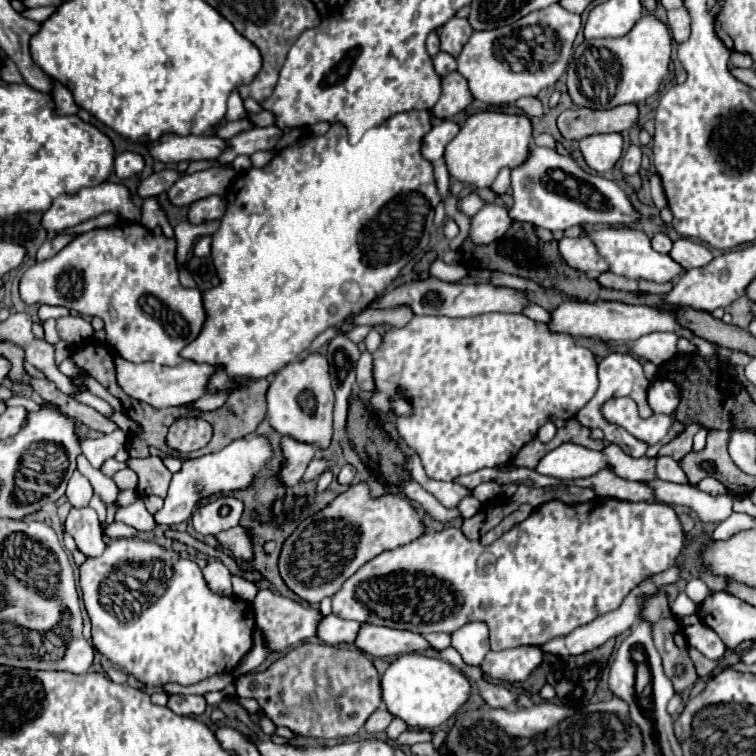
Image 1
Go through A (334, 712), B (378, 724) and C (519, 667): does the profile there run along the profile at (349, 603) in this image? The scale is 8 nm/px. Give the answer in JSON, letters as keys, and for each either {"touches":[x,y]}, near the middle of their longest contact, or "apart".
{"A":"apart","B":"apart","C":{"touches":[515,647]}}

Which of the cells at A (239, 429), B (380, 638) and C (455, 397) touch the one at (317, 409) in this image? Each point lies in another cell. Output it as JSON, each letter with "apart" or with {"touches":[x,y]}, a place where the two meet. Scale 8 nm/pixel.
{"A":{"touches":[265,400]},"B":"apart","C":"apart"}

